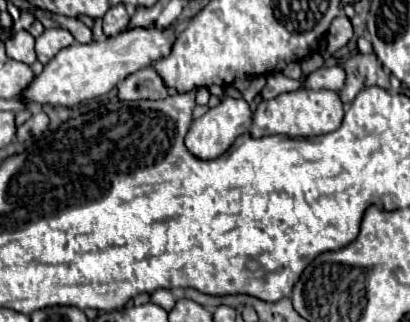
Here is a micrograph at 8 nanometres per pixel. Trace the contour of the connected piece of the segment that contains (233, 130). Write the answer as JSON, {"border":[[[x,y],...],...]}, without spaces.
{"border":[[[224,98],[218,106],[210,108],[202,118],[198,120],[192,120],[190,124],[190,130],[184,138],[184,144],[186,148],[190,150],[190,154],[194,154],[196,158],[202,158],[202,160],[214,160],[218,156],[222,156],[230,146],[232,142],[246,134],[250,130],[250,124],[252,124],[252,112],[248,108],[248,104],[240,98]]]}

